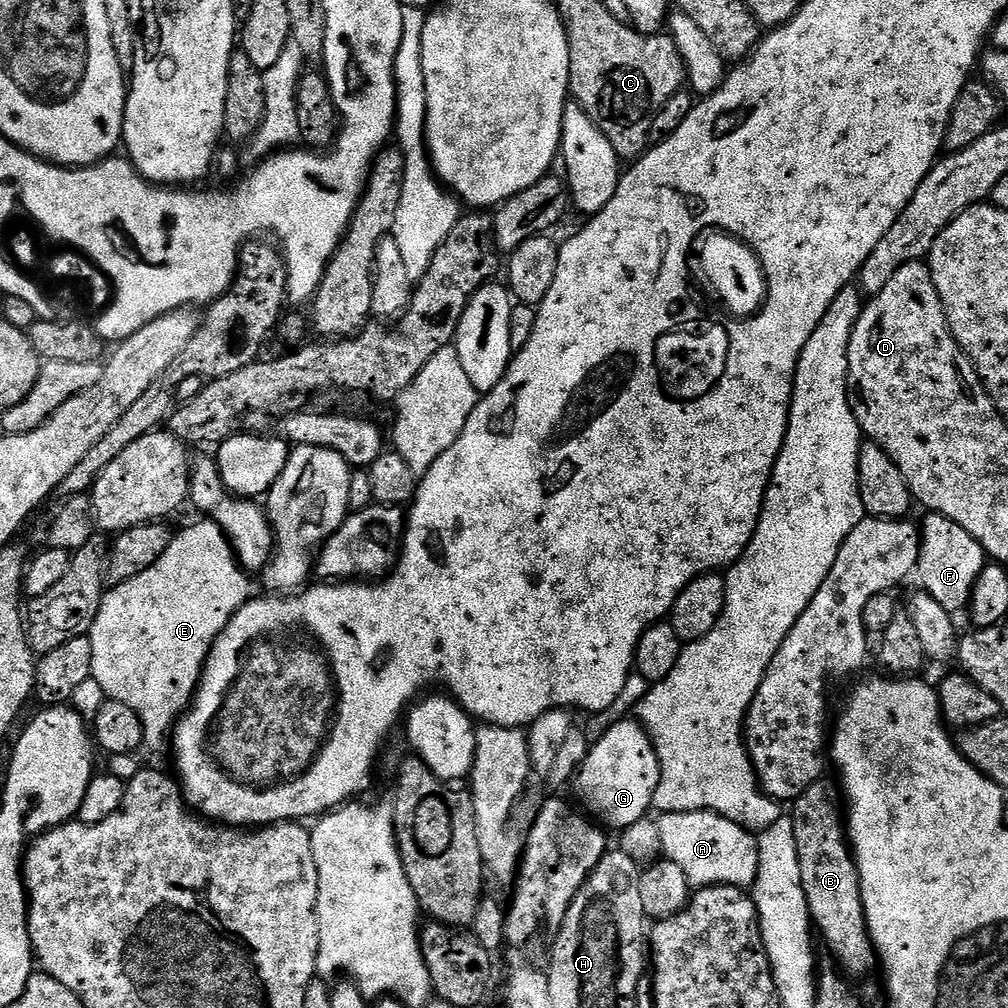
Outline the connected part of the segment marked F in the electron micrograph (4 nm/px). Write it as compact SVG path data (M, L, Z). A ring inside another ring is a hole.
M927 513L925 517L920 524L921 541L916 574L920 576L923 591L930 593L940 606L954 614L969 605L977 576L986 563L986 553L981 544L958 523L936 513Z

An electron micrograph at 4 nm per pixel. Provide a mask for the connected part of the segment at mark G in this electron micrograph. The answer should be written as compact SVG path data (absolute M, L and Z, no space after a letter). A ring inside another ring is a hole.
M627 718L611 723L602 738L591 745L583 766L574 778L582 805L605 827L623 830L645 819L653 807L661 778L659 758L653 742L639 721Z

